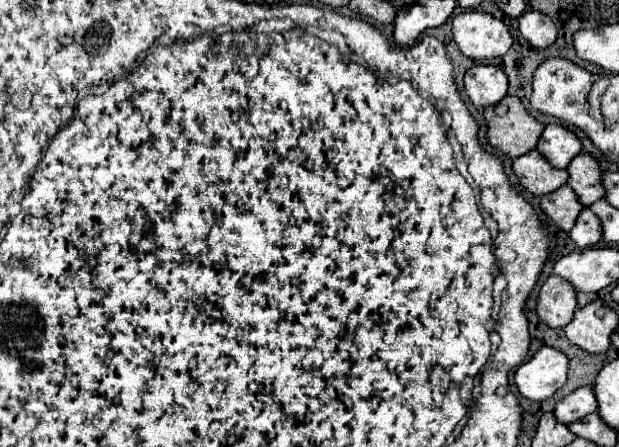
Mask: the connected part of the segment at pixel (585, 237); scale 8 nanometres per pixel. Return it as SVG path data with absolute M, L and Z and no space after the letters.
M589 207L579 213L569 237L579 249L589 249L601 241L601 223L597 223L597 217L589 211Z

